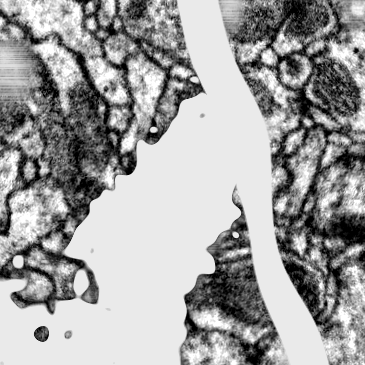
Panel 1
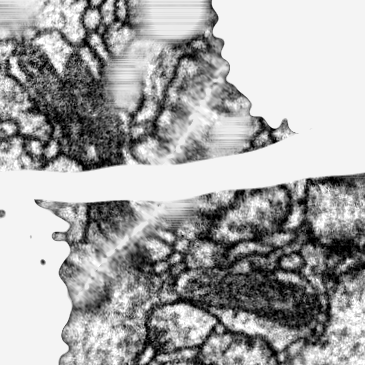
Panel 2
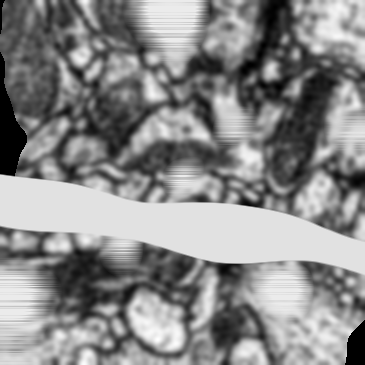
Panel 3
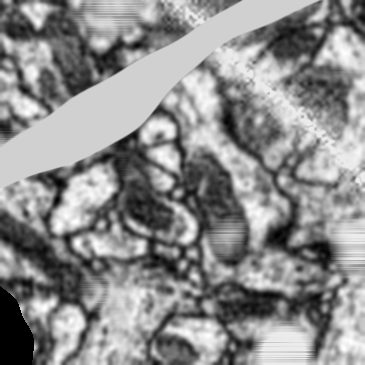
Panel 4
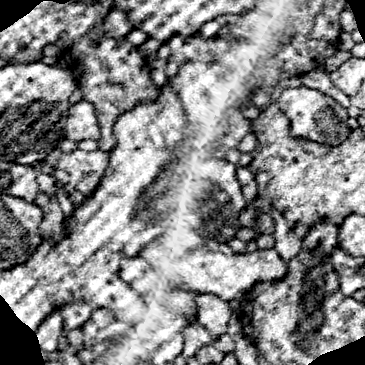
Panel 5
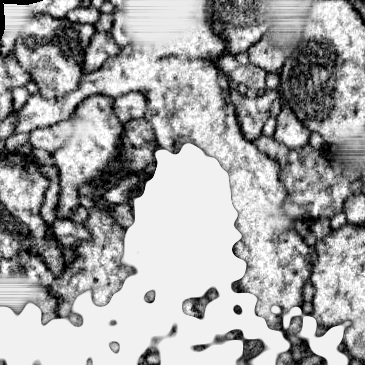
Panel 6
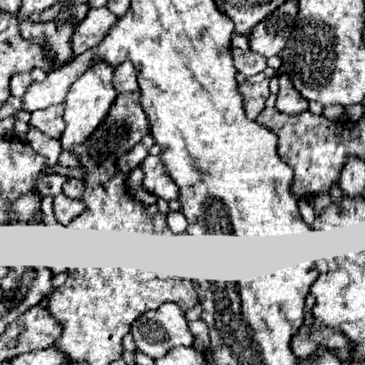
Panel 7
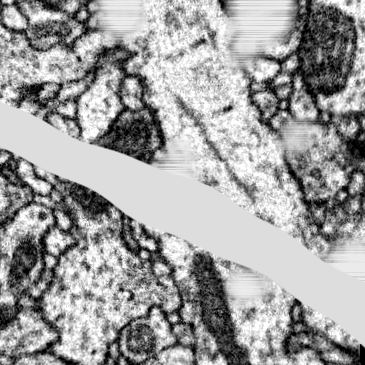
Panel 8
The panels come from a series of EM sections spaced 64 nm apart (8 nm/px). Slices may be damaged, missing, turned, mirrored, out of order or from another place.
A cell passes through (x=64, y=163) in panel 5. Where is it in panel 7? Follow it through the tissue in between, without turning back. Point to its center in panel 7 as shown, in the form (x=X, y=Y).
(x=256, y=95)

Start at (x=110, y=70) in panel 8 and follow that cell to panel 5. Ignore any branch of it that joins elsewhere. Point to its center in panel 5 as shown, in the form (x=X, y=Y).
(x=197, y=262)

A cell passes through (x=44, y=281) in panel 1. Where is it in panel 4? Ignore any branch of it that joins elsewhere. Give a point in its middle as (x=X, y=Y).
(x=68, y=329)

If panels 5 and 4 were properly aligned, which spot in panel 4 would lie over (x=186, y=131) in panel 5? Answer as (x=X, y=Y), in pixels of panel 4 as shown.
(x=257, y=246)

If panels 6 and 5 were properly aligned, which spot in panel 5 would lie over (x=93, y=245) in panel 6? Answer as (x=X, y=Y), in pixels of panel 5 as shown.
(x=287, y=219)

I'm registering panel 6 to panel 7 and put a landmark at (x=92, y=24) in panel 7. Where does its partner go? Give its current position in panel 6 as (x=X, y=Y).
(x=93, y=49)

